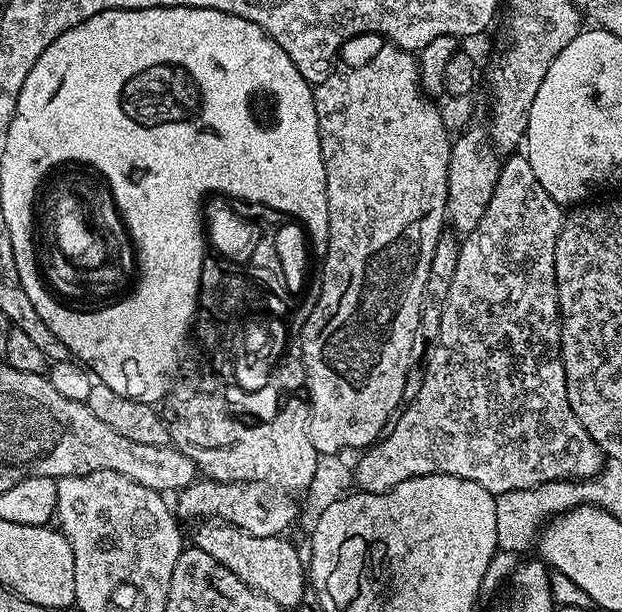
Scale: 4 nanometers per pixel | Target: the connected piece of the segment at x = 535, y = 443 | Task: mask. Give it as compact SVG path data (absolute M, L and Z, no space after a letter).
M521 152L508 155L502 161L499 180L495 184L491 204L487 204L487 212L483 212L483 220L479 220L476 228L470 234L464 235L460 243L459 264L455 264L451 292L447 292L447 304L443 308L439 336L430 345L433 347L429 350L429 362L424 363L423 388L419 388L419 396L415 396L415 400L411 400L396 415L395 421L386 429L383 437L362 453L353 476L358 491L366 494L382 494L395 488L395 484L403 484L403 480L411 480L415 476L446 474L459 476L463 480L475 480L475 484L487 488L487 492L496 496L512 490L535 488L544 482L594 478L600 472L603 465L601 449L595 444L595 440L591 440L587 428L579 424L579 416L571 412L571 400L567 400L567 380L561 359L561 309L555 280L555 244L562 221L562 207L558 206L555 200L551 200L551 196L547 196L543 184L539 184L535 171L531 169L529 159Z

